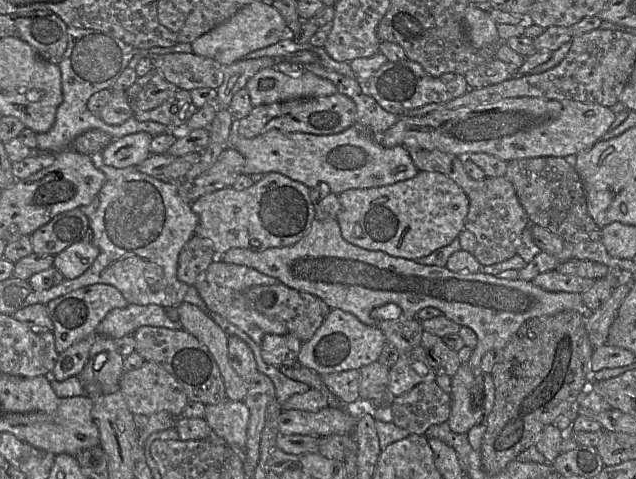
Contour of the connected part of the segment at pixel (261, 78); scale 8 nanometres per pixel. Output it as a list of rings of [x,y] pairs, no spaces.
[[[273,67],[256,73],[247,81],[245,89],[248,91],[253,107],[338,93],[334,83],[311,72],[291,77]]]

